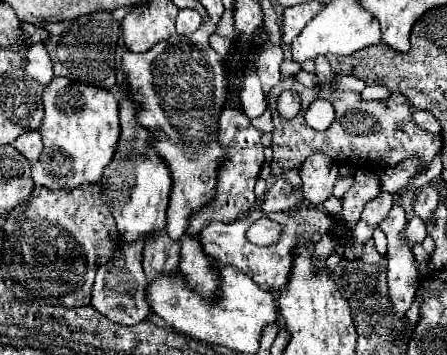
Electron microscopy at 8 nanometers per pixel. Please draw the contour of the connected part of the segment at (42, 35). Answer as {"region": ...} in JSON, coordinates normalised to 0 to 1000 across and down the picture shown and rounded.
{"region":[[[51,68],[51,85],[60,90],[60,107],[69,107],[69,113],[60,113],[65,130],[78,124],[78,118],[101,118],[110,107],[110,90],[101,79],[92,79],[92,73],[87,79],[74,79],[69,68]]]}

